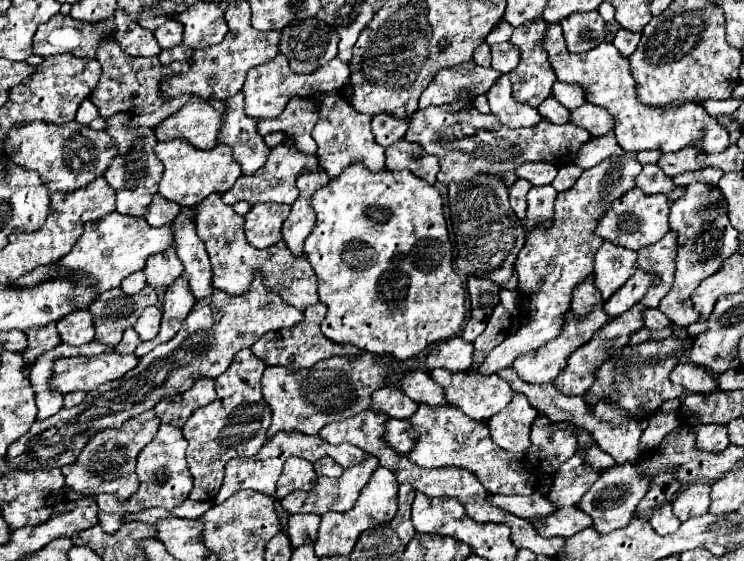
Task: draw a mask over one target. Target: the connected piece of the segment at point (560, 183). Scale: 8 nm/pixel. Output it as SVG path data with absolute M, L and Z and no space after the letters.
M566 164L566 166L562 166L562 168L558 170L558 176L554 178L552 186L554 186L558 192L564 192L564 190L568 190L568 188L574 186L574 182L578 180L580 174L582 174L582 168L580 168L580 166L576 166L576 164Z

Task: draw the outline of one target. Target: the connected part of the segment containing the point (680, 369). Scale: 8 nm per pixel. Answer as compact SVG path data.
M678 364L672 370L670 380L674 384L684 386L688 392L694 392L694 394L708 394L716 388L716 380L710 376L710 372L694 364Z

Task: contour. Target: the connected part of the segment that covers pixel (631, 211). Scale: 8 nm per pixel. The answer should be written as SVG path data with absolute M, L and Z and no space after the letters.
M634 188L618 198L606 216L600 220L596 234L612 244L640 250L642 246L650 246L668 234L668 214L670 214L670 200L662 194L642 194L642 190Z

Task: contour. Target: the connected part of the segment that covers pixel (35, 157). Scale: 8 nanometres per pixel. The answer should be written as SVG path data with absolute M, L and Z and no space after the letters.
M30 122L20 128L12 128L8 142L4 146L4 154L12 158L12 162L36 170L42 182L50 188L50 192L58 190L78 190L90 184L94 178L102 176L110 166L110 158L118 154L116 142L106 132L96 132L90 126L80 122L66 122L62 126L46 124L46 122Z

